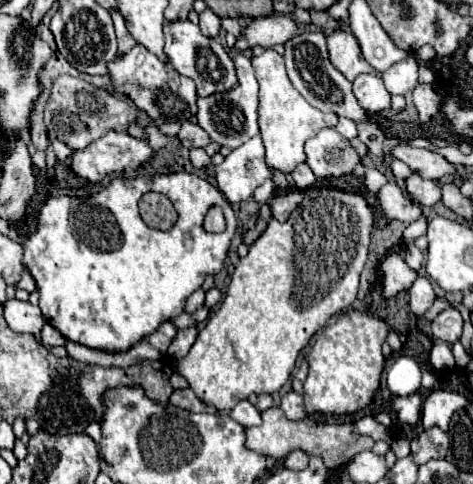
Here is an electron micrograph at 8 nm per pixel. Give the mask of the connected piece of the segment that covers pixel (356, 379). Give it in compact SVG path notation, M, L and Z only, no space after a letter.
M366 313L340 315L334 323L330 323L308 353L310 373L304 383L306 411L342 415L364 409L380 387L384 369L384 355L380 347L386 341L386 335L386 323Z

